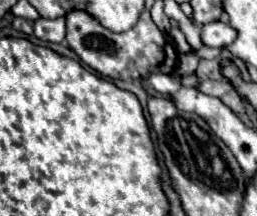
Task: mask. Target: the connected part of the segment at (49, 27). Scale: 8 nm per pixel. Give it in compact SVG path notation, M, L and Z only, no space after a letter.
M39 18L33 22L33 28L35 36L43 42L63 42L65 38L65 18L55 18L55 20Z

